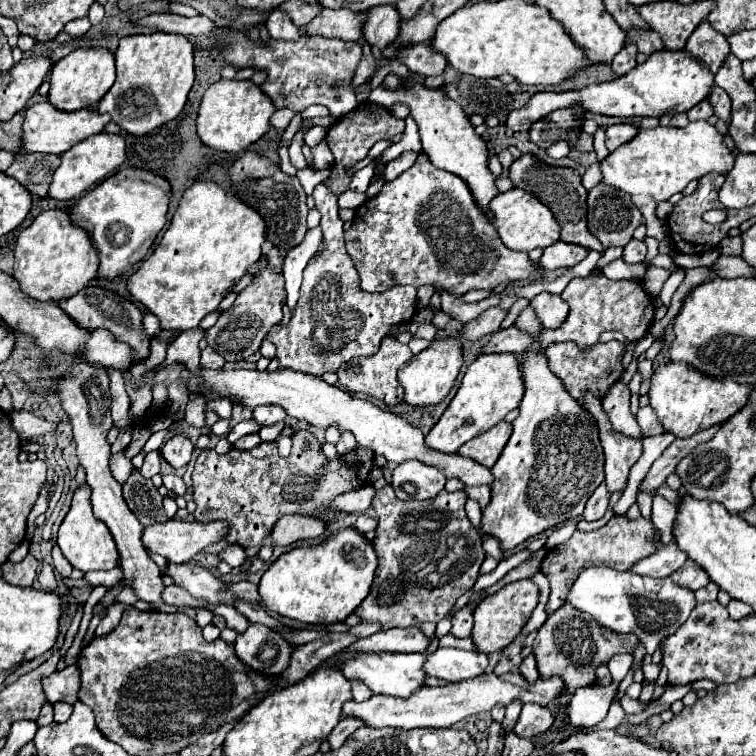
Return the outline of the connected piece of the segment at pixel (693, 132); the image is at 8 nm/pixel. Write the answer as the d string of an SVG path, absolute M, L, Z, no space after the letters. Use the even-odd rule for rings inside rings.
M691 122L685 128L639 128L631 144L623 144L601 162L603 182L631 194L633 204L645 218L647 236L661 242L669 236L669 228L665 224L661 226L661 220L655 216L657 204L681 192L691 180L699 180L711 172L727 174L733 168L735 154L729 146L725 146L723 138L725 136L709 122Z

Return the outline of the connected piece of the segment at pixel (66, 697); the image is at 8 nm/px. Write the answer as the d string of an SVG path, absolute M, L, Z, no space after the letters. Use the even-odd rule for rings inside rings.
M67 666L61 672L53 672L53 676L47 676L43 682L43 690L47 700L53 702L77 702L77 692L79 692L79 668L77 666Z

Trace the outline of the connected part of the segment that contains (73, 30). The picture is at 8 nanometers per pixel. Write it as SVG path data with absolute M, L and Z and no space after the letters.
M81 18L81 20L73 20L65 26L65 32L71 36L71 38L83 38L87 32L89 32L91 24L87 18Z

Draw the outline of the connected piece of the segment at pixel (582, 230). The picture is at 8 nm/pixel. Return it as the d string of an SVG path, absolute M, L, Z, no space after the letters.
M525 154L521 158L517 158L511 168L509 168L509 178L513 180L513 184L517 188L523 188L527 192L531 192L533 196L537 196L545 206L551 208L553 216L557 218L557 222L561 224L561 240L567 244L579 244L587 250L597 250L603 252L605 248L601 246L601 242L587 230L587 190L581 184L581 176L577 170L573 168L555 168L555 166L547 166L543 162L539 162L535 156Z

